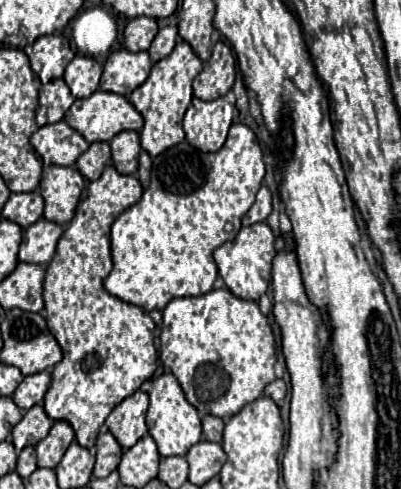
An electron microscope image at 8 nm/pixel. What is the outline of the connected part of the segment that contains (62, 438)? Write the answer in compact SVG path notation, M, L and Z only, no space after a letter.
M55 421L49 435L35 447L39 467L49 467L49 469L57 467L73 439L75 439L73 427L67 421Z

